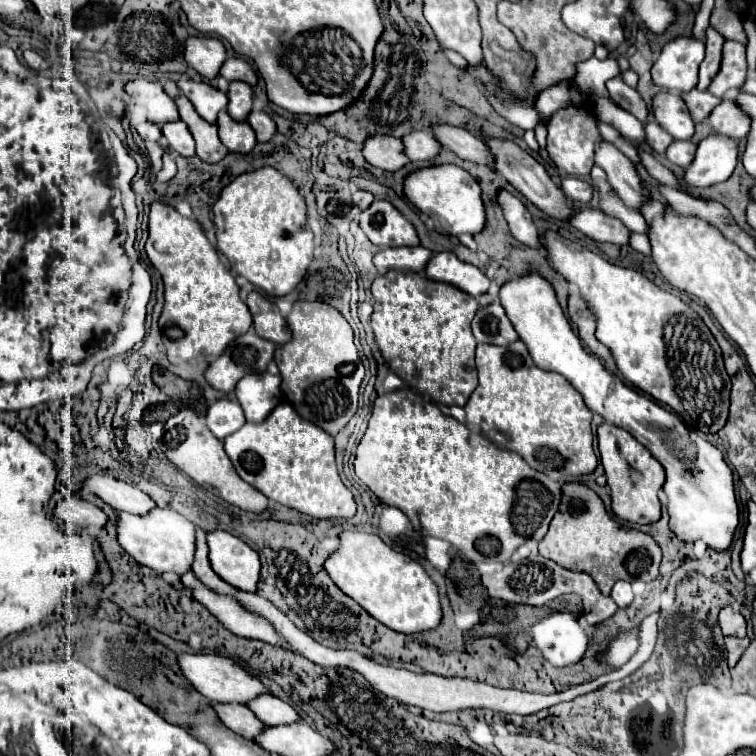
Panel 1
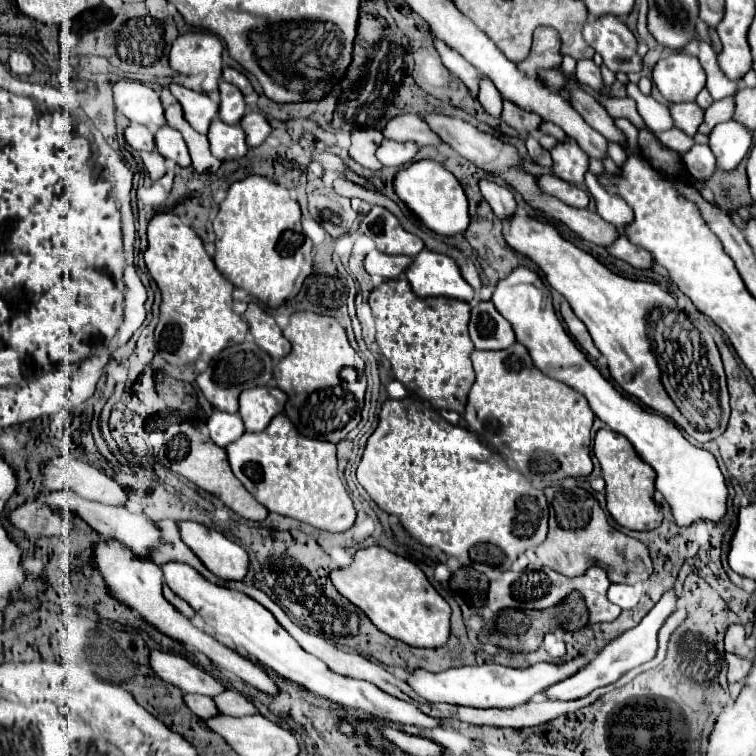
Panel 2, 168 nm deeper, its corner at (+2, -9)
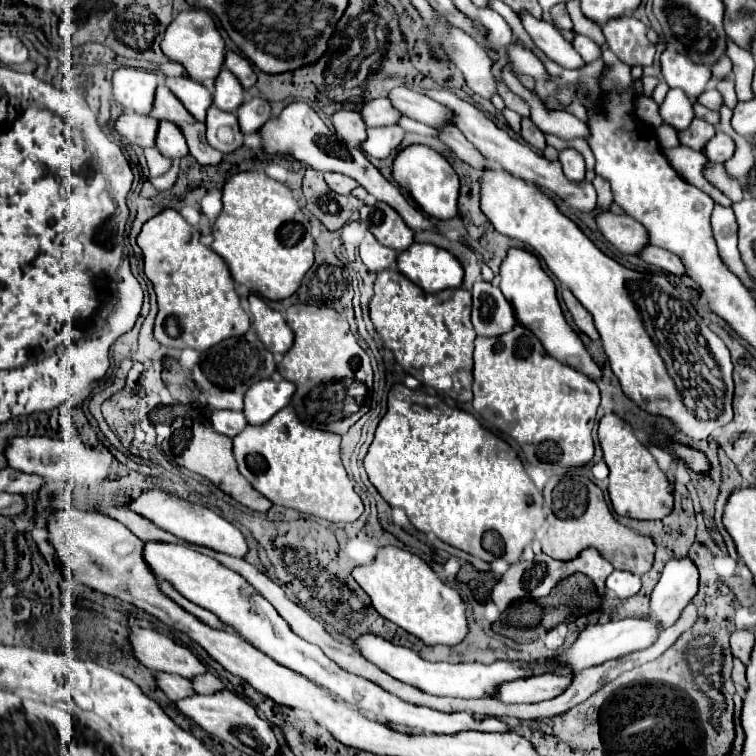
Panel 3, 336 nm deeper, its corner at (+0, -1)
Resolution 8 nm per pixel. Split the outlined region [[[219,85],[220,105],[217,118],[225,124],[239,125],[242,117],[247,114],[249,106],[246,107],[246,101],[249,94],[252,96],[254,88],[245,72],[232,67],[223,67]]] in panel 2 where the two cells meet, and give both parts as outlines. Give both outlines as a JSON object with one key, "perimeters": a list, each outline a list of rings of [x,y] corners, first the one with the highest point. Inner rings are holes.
{"perimeters":[[[[223,67],[222,80],[237,86],[245,98],[252,96],[254,88],[250,84],[250,80],[245,76],[245,72],[239,71],[236,68]]],[[[223,80],[220,81],[219,85],[220,105],[217,118],[220,118],[225,124],[239,125],[240,120],[249,109],[249,106],[246,107],[248,100],[237,86]]]]}

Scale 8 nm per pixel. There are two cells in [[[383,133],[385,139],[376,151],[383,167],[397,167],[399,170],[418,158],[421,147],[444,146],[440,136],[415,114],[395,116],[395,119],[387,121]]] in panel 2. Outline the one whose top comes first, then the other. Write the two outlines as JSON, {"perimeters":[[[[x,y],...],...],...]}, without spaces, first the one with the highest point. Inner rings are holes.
{"perimeters":[[[[403,114],[395,116],[395,119],[387,121],[383,129],[385,139],[397,141],[415,141],[420,147],[444,146],[440,136],[433,132],[422,117],[415,114]]],[[[384,139],[383,144],[376,151],[376,157],[384,166],[397,167],[401,169],[407,167],[418,158],[421,147],[415,141],[397,141]]]]}

